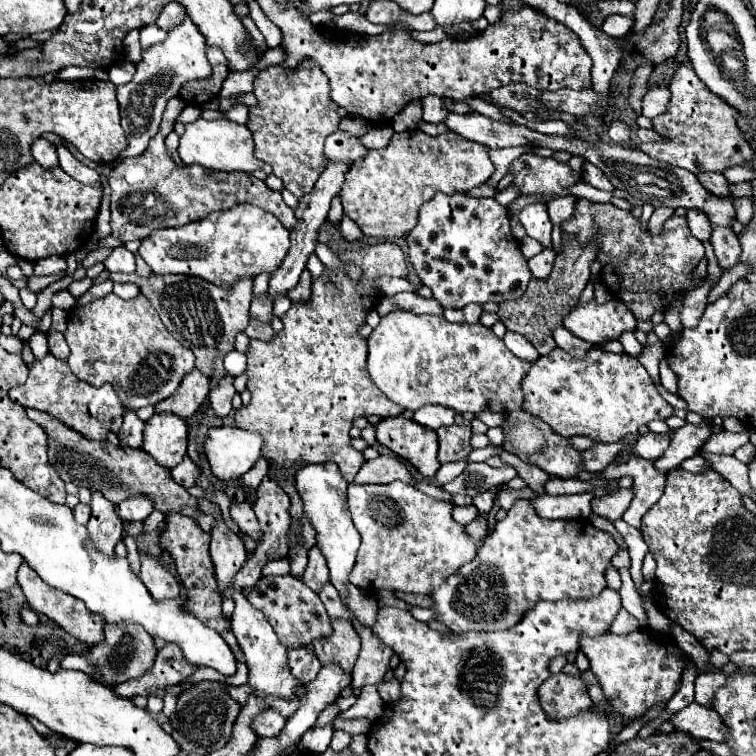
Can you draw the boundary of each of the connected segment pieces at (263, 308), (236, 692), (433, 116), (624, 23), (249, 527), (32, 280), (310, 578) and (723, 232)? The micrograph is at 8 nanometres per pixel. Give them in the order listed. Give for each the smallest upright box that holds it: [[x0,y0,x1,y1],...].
[[250,293,273,324],[225,684,249,708],[421,96,445,124],[603,14,635,38],[229,502,261,542],[27,272,65,294],[303,546,329,594],[711,226,741,270]]

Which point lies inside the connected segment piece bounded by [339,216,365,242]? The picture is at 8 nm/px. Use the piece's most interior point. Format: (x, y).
(349, 229)

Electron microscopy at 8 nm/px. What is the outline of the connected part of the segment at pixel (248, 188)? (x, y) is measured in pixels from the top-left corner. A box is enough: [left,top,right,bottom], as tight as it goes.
[107,96,297,242]

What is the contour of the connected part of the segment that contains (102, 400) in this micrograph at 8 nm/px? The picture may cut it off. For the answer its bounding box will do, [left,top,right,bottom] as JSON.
[9,354,125,440]

